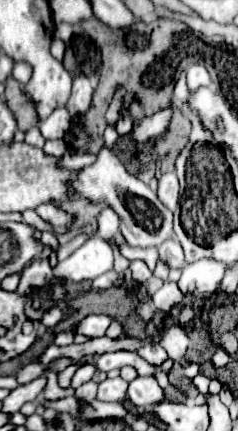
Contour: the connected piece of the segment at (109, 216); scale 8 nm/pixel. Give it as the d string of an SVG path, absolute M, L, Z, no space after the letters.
M102 205L100 213L98 213L98 217L96 217L96 223L98 223L96 235L98 235L100 239L104 239L106 243L110 243L110 241L112 241L112 237L114 237L114 233L118 231L120 217L118 217L118 213L116 213L112 207Z

